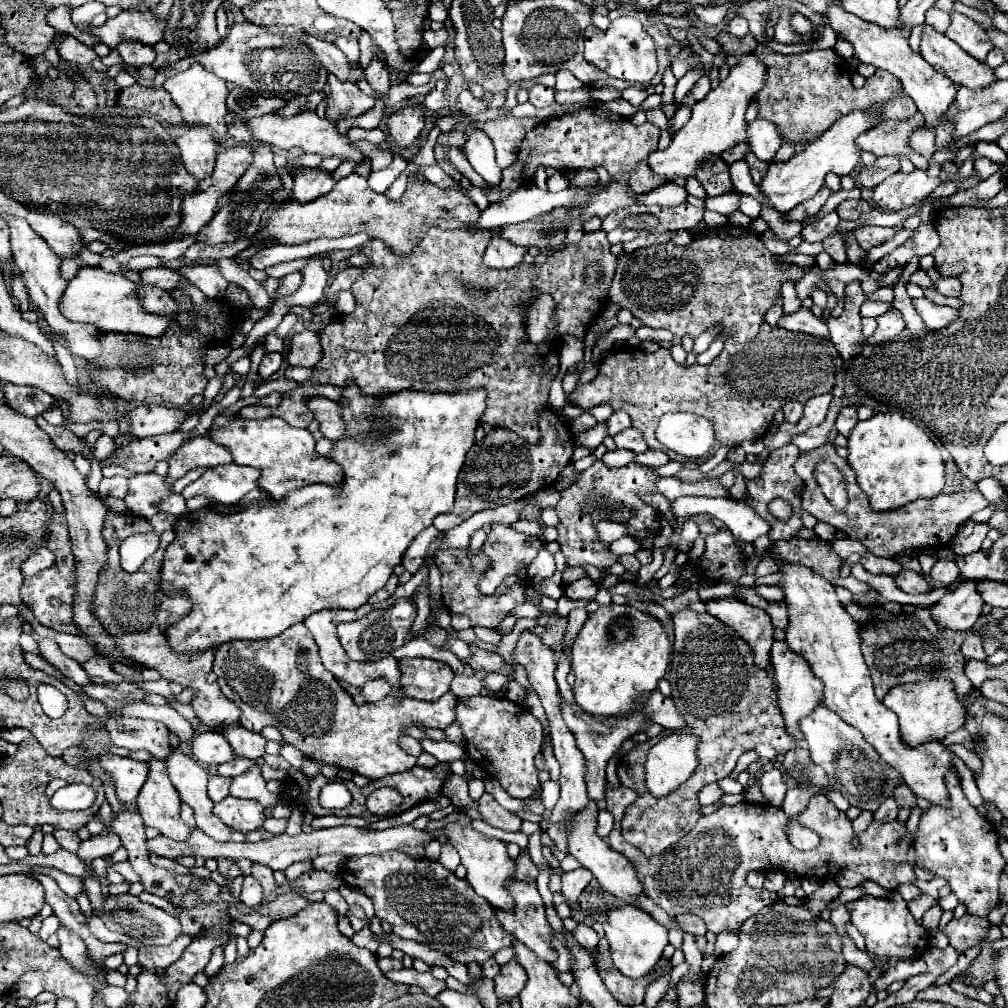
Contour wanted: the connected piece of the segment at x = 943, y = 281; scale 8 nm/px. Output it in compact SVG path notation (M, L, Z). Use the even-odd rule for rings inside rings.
M938 278L934 282L936 290L942 294L942 296L960 296L960 282L958 278Z

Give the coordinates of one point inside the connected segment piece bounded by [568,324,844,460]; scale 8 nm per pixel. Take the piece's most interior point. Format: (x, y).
(741, 390)

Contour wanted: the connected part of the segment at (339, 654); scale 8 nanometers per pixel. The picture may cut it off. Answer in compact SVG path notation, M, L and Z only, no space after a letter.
M364 604L364 606L358 608L358 610L324 610L324 612L316 612L316 614L308 616L308 618L304 620L304 626L312 632L316 644L318 644L318 648L320 648L322 664L324 664L326 670L330 670L338 680L344 680L344 682L348 682L348 684L360 688L364 682L368 682L368 680L372 680L372 678L386 678L386 680L390 680L392 688L398 690L398 688L400 688L400 670L398 670L398 660L396 660L396 658L386 656L386 658L380 658L380 660L376 660L376 662L352 662L352 660L344 654L344 650L342 650L342 646L340 646L340 640L338 640L338 636L336 636L336 624L338 624L338 622L342 622L342 620L356 620L356 618L368 614L370 610L372 610L370 604Z

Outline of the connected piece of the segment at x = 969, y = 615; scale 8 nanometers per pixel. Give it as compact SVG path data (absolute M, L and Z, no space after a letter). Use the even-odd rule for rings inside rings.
M962 580L956 592L946 594L940 604L930 608L930 614L950 630L970 630L982 614L982 598L976 592L976 580Z

